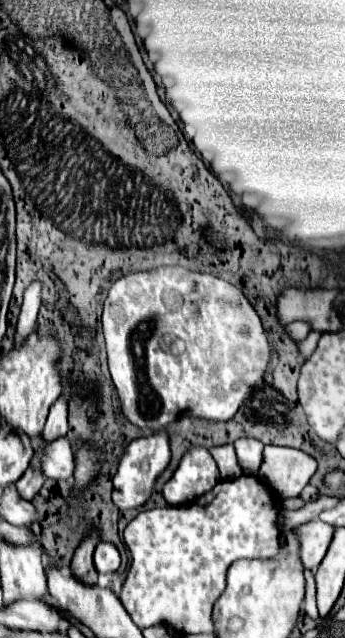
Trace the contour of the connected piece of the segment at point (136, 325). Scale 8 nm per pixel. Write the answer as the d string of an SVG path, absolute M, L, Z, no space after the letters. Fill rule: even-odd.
M159 267L115 281L103 309L103 335L123 413L141 429L161 429L183 415L205 415L209 421L233 419L265 375L271 359L265 329L249 299L219 277L191 273L183 267Z

